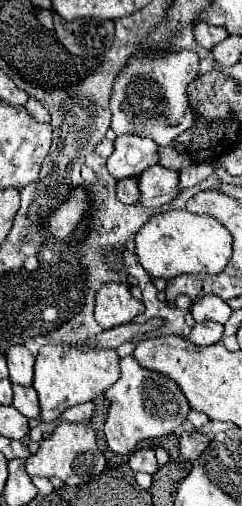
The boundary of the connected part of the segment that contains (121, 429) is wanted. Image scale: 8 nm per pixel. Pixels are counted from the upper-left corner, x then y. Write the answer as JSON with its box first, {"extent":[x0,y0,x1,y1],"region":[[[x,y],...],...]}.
{"extent":[104,357,190,455],"region":[[[134,357],[120,359],[120,371],[120,379],[104,391],[104,397],[110,401],[104,435],[110,451],[118,455],[130,455],[136,451],[136,445],[140,441],[164,437],[180,427],[186,421],[190,407],[172,379],[140,367]]]}

